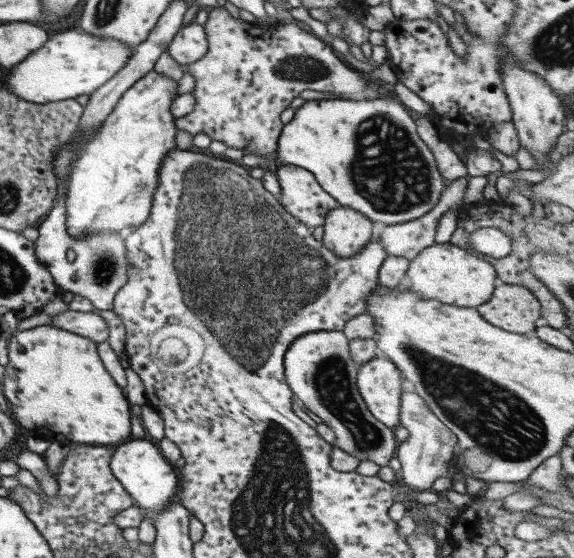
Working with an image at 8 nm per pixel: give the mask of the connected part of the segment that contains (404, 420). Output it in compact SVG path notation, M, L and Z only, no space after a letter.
M404 381L401 395L400 426L408 430L406 442L397 445L394 456L401 462L400 476L407 488L416 491L429 491L433 482L442 476L451 476L457 449L457 437L435 416L435 412L424 403L416 389Z

